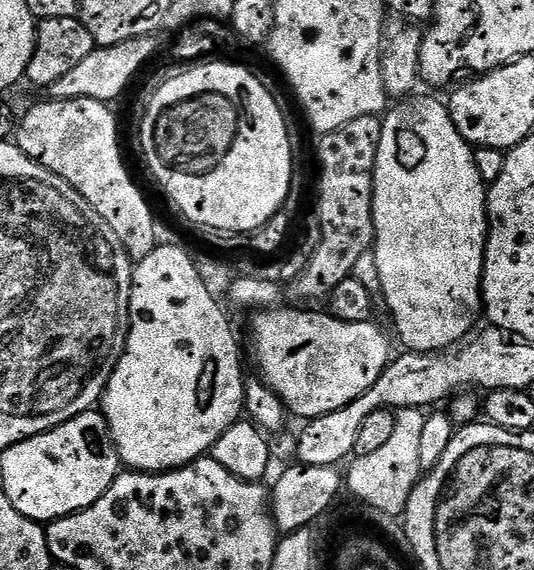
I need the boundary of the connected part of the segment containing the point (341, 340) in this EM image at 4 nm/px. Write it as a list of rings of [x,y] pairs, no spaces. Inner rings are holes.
[[[273,306],[255,313],[252,320],[252,352],[256,355],[256,364],[260,367],[259,379],[278,394],[293,417],[304,416],[305,421],[342,410],[354,398],[361,396],[378,378],[390,363],[393,355],[388,345],[388,336],[376,325],[376,322],[342,322],[337,316],[324,312],[303,312],[303,307],[284,308]]]

